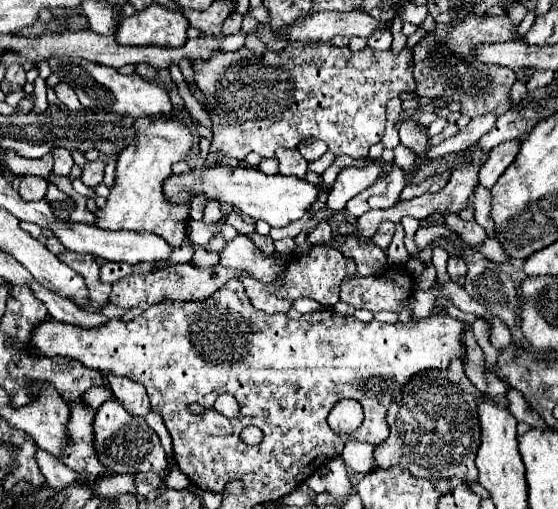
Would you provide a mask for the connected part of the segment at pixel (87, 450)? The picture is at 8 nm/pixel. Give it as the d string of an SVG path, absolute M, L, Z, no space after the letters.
M74 402L72 416L68 422L70 430L70 444L66 446L62 454L62 462L76 472L86 474L86 482L94 482L104 474L110 474L96 458L94 452L94 436L92 436L92 418L94 410L82 406L80 402Z

